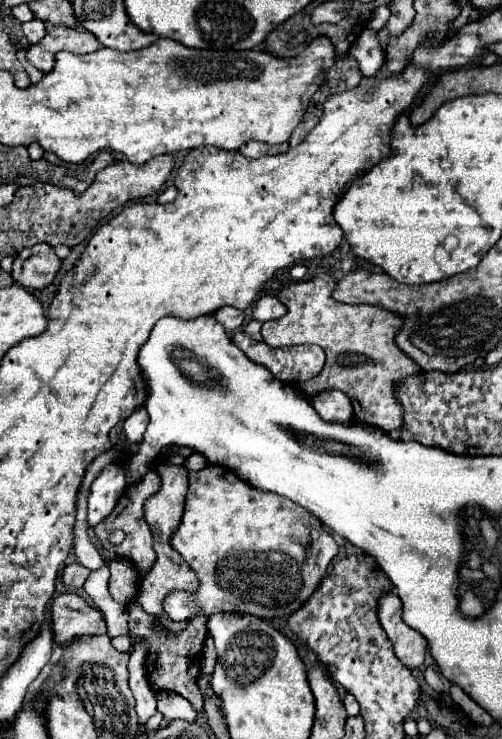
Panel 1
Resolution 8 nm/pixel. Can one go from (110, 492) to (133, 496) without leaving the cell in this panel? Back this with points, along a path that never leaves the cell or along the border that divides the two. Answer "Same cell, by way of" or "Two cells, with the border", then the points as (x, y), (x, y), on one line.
Two cells, with the border (93, 526), (96, 526), (110, 515), (127, 489), (127, 486)

